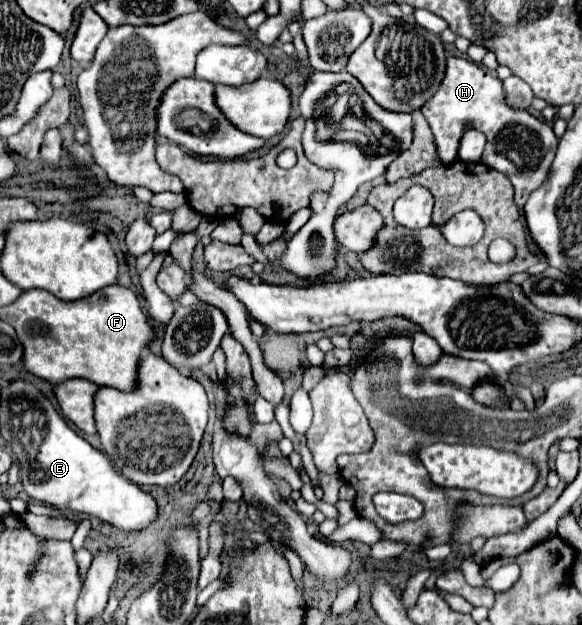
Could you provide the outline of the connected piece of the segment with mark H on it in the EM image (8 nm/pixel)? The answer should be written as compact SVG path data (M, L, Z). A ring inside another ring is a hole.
M449 56L441 88L437 90L437 96L433 96L433 100L421 108L421 112L433 130L441 162L445 164L451 164L456 159L461 124L465 120L473 120L473 128L487 136L487 146L483 152L485 164L509 176L515 186L515 202L519 208L525 206L529 194L547 178L559 142L553 134L553 128L525 110L509 108L505 104L501 80L495 78L491 70L485 70L467 58Z

